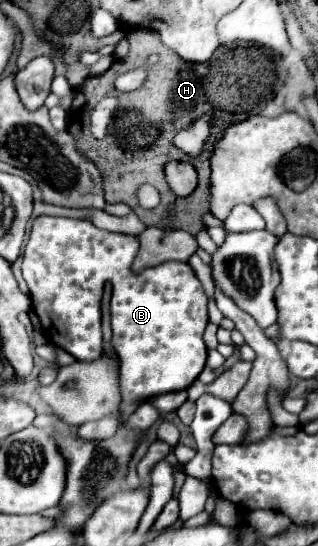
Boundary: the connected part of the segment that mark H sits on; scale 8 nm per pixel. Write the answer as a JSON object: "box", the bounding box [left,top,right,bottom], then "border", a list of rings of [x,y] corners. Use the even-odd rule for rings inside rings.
{"box":[66,29,280,235],"border":[[[138,29],[138,31],[132,31],[128,39],[130,39],[130,53],[124,59],[116,59],[104,75],[88,77],[84,79],[82,85],[76,87],[76,95],[66,113],[66,131],[74,135],[80,155],[88,157],[100,169],[108,203],[118,203],[118,201],[128,203],[146,227],[152,227],[152,225],[162,227],[166,223],[166,225],[172,225],[174,229],[184,229],[196,235],[204,227],[202,215],[208,213],[210,149],[192,157],[186,151],[178,149],[172,139],[178,131],[188,129],[202,115],[208,115],[214,119],[212,135],[218,135],[230,123],[236,123],[244,119],[246,115],[254,113],[256,111],[254,105],[262,105],[274,93],[280,57],[274,51],[258,47],[258,45],[242,47],[234,43],[234,45],[218,47],[214,51],[216,59],[210,59],[206,63],[188,63],[188,61],[182,61],[170,49],[166,49],[160,43],[160,37],[156,31]],[[152,53],[156,53],[160,61],[150,67],[148,81],[138,91],[132,91],[132,93],[116,91],[112,81],[116,75],[122,73],[122,63],[142,63]],[[104,97],[116,97],[120,105],[112,117],[112,123],[108,125],[108,135],[104,139],[94,139],[90,135],[88,119],[94,105]],[[166,161],[188,161],[196,167],[198,187],[190,197],[184,199],[170,191],[170,187],[164,181],[164,171],[162,171]],[[142,183],[150,183],[160,191],[162,201],[158,209],[148,211],[148,209],[138,207],[134,191]],[[170,205],[174,205],[174,211],[168,211]],[[160,211],[166,211],[166,221],[162,221]]]}

